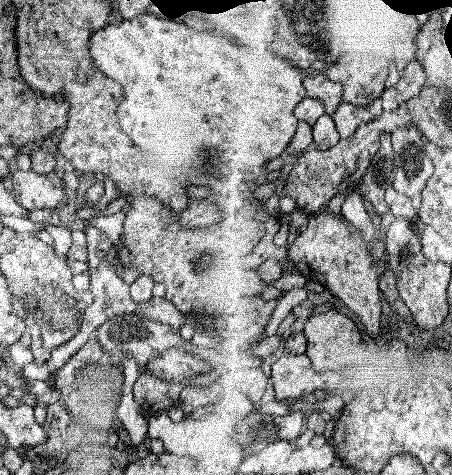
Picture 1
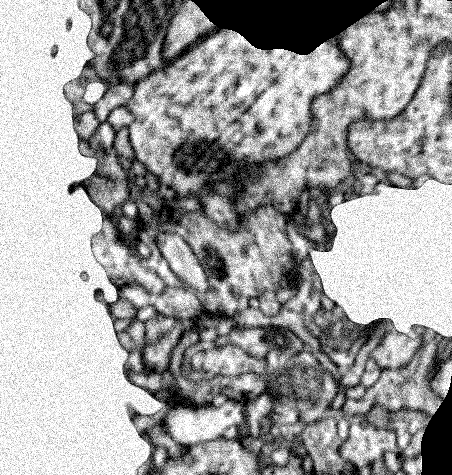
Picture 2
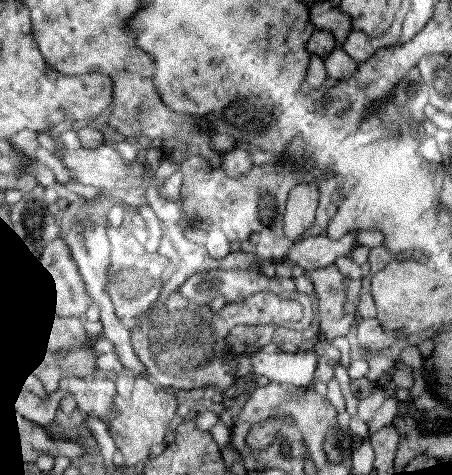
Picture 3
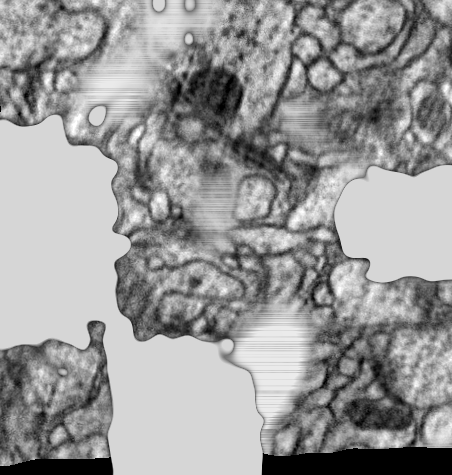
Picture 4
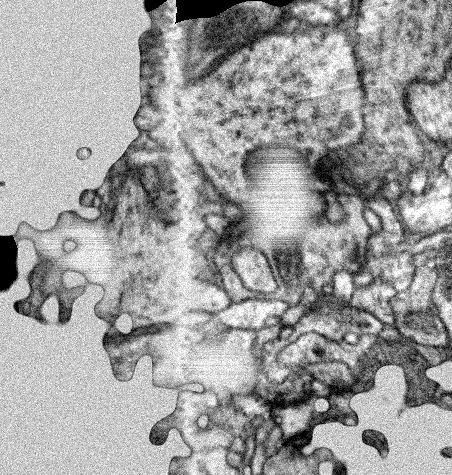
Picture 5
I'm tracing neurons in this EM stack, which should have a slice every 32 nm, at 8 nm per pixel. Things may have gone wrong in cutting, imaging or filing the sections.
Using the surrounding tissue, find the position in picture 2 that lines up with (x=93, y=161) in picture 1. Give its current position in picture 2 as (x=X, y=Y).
(x=319, y=182)

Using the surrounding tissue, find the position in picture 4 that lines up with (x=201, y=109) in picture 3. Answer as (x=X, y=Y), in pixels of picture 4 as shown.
(x=176, y=71)

